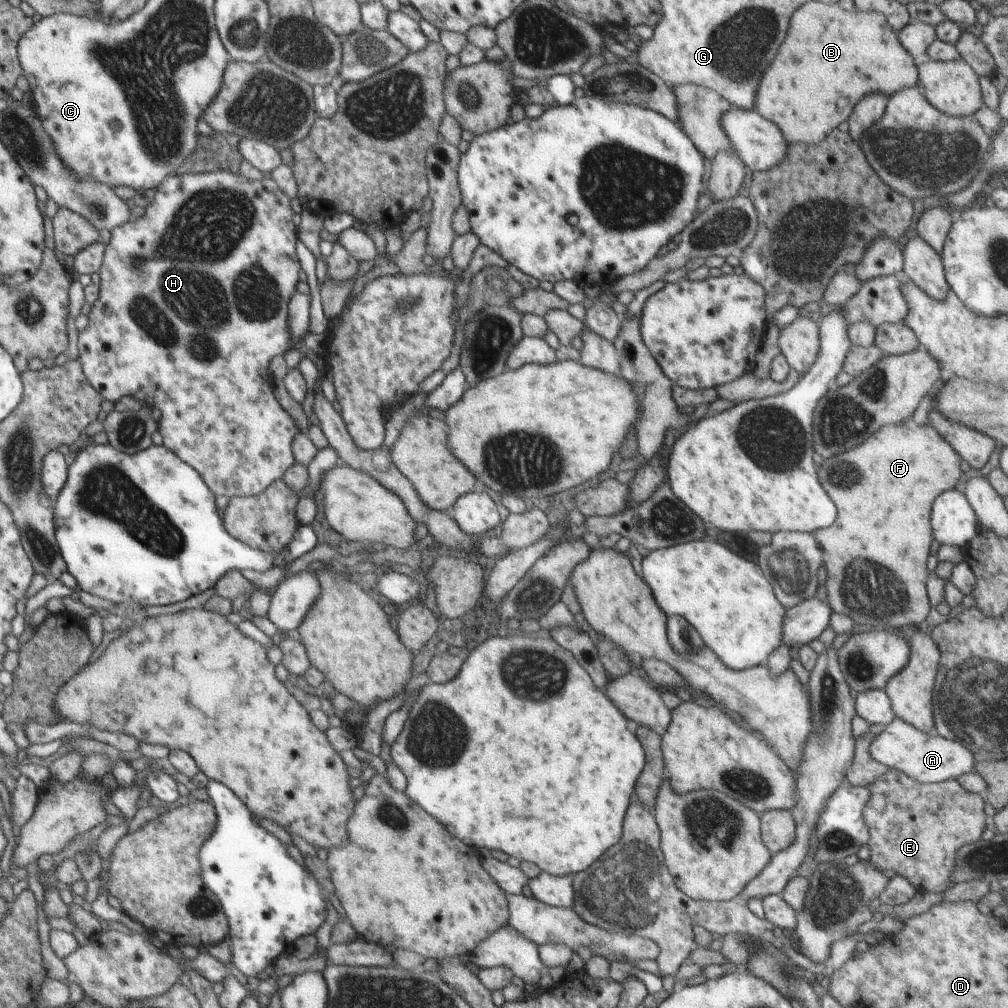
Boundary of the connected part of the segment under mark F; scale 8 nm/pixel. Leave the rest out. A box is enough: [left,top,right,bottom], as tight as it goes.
[814,421,962,633]

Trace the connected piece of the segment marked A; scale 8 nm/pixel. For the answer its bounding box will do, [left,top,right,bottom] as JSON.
[870,717,979,784]

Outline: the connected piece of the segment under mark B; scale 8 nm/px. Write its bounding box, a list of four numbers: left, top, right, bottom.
[754,2,919,146]

